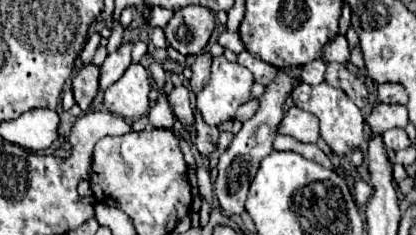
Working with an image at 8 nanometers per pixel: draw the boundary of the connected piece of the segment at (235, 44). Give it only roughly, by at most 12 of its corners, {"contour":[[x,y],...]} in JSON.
{"contour":[[223,31],[219,43],[233,53],[241,53],[245,47],[239,33]]}

